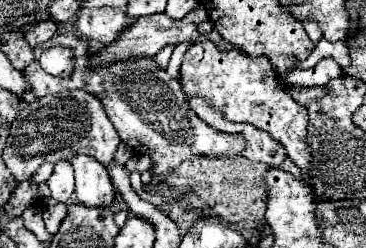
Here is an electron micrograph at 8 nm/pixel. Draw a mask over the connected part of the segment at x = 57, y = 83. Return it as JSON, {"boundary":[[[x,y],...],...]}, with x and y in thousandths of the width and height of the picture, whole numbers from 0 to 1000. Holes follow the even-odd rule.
{"boundary":[[[164,137],[137,153],[131,169],[93,194],[93,250],[66,282],[98,395],[126,379],[153,379],[169,363],[224,355],[257,387],[268,387],[290,435],[295,476],[306,484],[311,516],[322,524],[333,573],[377,629],[404,629],[415,645],[410,694],[426,702],[464,702],[519,629],[607,629],[607,621],[656,621],[672,589],[656,540],[601,540],[579,524],[579,508],[557,508],[536,460],[525,460],[492,331],[464,315],[454,282],[432,274],[415,234],[377,234],[372,250],[317,250],[295,274],[246,282],[240,274],[240,194],[224,161],[202,137]],[[142,185],[175,185],[202,202],[202,290],[191,315],[164,315],[120,290],[104,258],[109,210]]]}

